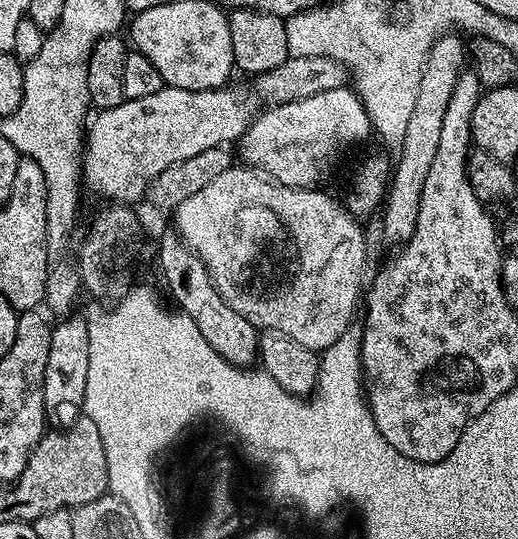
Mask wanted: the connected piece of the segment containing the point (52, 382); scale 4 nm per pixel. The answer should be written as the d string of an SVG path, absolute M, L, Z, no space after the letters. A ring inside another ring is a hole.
M77 313L52 324L51 349L47 353L47 370L43 372L43 401L50 424L64 429L81 418L87 393L87 364L91 361L89 325Z

